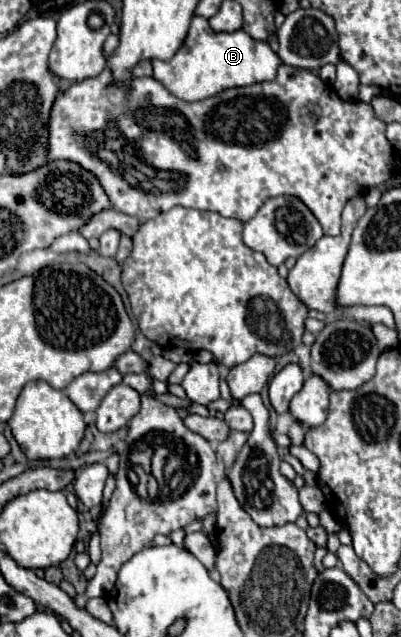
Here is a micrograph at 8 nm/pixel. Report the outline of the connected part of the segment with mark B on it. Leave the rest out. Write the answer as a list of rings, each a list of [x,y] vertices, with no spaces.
[[[202,16],[192,18],[186,40],[170,60],[152,60],[154,78],[176,98],[188,102],[216,96],[228,88],[272,80],[278,66],[280,58],[266,42],[254,42],[244,30],[214,32]]]

